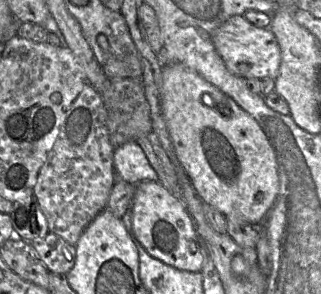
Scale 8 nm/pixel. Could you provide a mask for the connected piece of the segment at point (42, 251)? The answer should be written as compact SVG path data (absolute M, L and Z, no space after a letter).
M48 233L43 241L32 243L38 257L49 271L67 275L76 260L76 247L54 233Z

